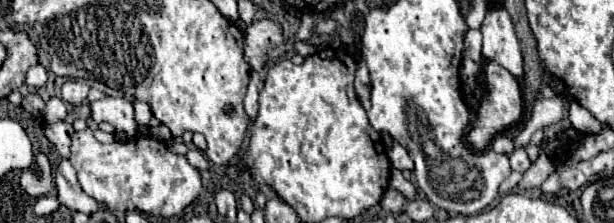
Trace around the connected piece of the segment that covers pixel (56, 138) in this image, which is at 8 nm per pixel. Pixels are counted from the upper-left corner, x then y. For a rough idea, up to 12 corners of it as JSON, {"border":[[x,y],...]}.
{"border":[[68,122],[44,126],[62,158],[70,156],[74,128]]}

